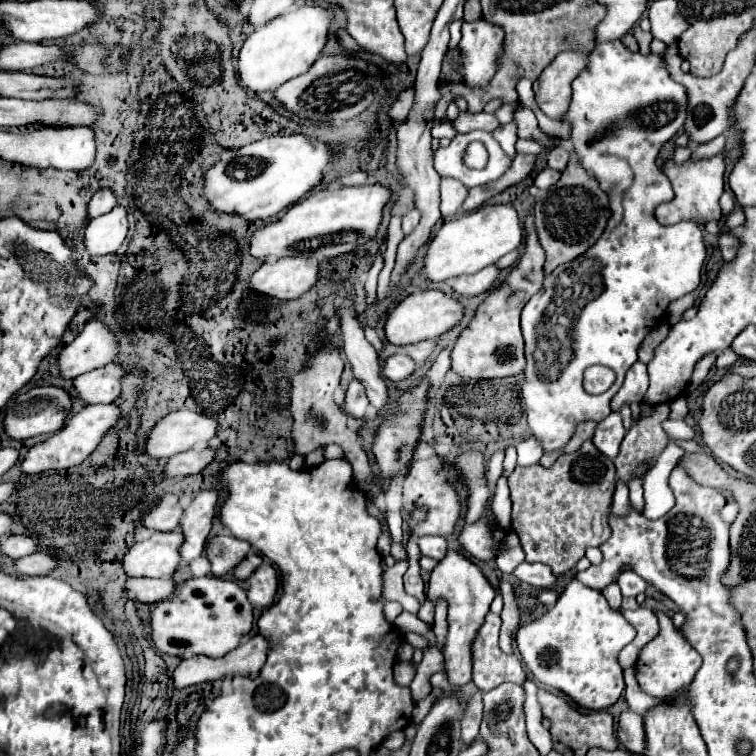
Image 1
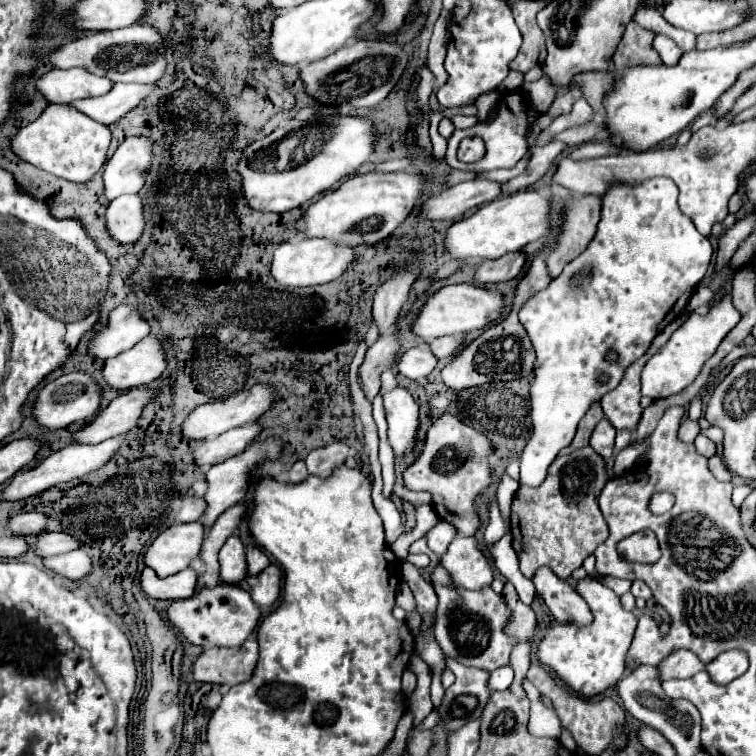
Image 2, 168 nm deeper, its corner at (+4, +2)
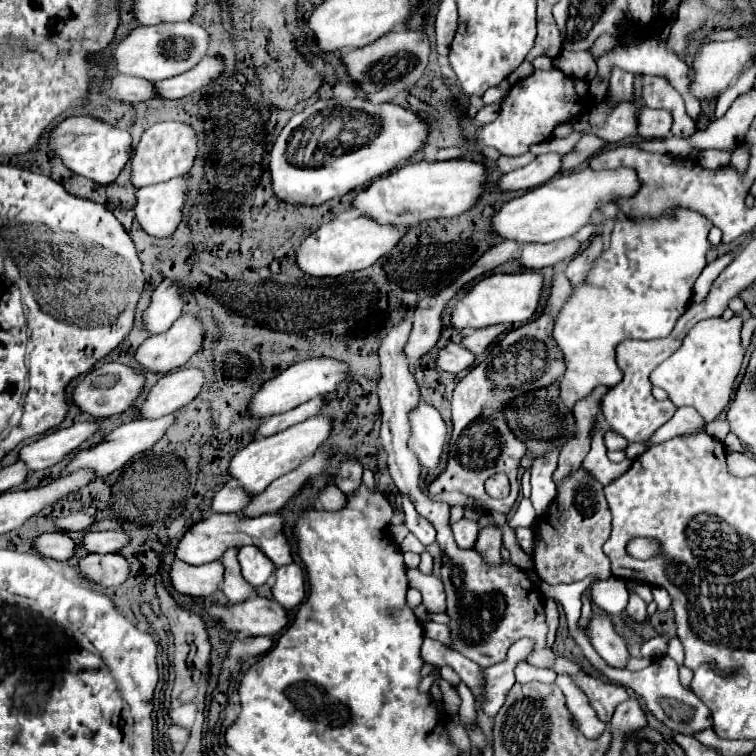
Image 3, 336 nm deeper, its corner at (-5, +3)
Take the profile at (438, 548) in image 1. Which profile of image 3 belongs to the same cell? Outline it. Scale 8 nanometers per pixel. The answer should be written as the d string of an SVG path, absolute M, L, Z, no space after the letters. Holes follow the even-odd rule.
M461 518L459 522L455 522L451 526L453 530L453 536L455 536L455 542L459 548L473 548L475 540L477 540L477 534L479 534L479 526L477 522L473 520L467 520L467 518Z

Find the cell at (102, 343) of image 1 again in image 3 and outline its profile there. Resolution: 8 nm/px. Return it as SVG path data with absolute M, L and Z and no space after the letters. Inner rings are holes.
M171 280L161 282L153 294L151 304L143 310L141 322L149 334L163 334L171 328L171 324L181 316L181 296L177 286Z

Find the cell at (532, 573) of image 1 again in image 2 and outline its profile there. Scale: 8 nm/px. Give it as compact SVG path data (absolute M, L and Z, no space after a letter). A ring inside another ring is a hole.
M544 567L536 571L534 587L558 623L574 623L578 627L590 625L590 607L568 581L558 579Z

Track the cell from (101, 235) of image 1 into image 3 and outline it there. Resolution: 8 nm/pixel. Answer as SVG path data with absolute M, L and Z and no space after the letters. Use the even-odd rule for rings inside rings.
M185 176L145 186L135 192L135 220L149 236L171 236L181 220Z

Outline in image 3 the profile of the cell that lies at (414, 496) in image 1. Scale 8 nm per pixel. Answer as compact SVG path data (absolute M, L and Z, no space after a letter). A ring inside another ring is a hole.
M557 272L553 276L549 298L541 316L507 332L495 346L489 348L489 354L457 382L451 400L453 434L449 440L449 458L445 470L429 484L431 494L439 494L443 490L457 490L477 500L482 510L509 514L519 494L517 468L521 456L525 454L525 444L511 434L505 420L501 418L501 410L505 402L513 400L517 394L557 382L563 374L563 356L559 356L559 348L551 338L551 328L559 306L563 306L563 300L567 300L571 292L573 286L565 278L565 274ZM497 472L505 472L511 482L511 494L503 500L487 498L487 492L483 488L485 480Z

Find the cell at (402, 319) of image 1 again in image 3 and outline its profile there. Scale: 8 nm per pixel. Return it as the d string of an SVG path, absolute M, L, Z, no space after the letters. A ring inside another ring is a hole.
M535 272L523 274L491 274L483 280L475 282L465 296L459 298L451 312L451 326L455 330L471 330L471 328L485 328L493 324L525 324L537 310L539 294L541 294L543 278Z

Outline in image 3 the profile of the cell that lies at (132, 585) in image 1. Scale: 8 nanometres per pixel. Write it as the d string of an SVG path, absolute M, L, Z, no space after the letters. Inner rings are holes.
M175 560L171 564L169 578L171 578L171 586L179 594L207 598L219 588L223 580L223 564L211 562L203 566L191 566L191 564L183 564L181 560Z

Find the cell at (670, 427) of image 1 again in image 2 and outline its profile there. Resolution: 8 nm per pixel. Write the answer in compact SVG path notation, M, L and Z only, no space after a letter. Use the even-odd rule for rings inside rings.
M711 426L708 429L701 430L701 433L709 437L717 446L717 454L721 455L722 451L722 441L723 441L723 431L715 426Z

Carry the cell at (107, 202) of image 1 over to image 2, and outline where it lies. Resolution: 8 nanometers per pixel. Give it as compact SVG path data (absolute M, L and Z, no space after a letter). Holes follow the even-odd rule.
M148 135L128 137L104 167L106 199L112 201L124 193L138 193L144 187L144 175L154 159L154 141Z

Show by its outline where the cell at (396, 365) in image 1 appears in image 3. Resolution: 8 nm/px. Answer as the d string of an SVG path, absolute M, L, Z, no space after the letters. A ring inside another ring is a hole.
M453 342L437 352L437 368L443 372L451 372L451 374L465 370L467 366L471 366L473 360L475 360L475 356L469 350L465 350L461 344L453 344Z

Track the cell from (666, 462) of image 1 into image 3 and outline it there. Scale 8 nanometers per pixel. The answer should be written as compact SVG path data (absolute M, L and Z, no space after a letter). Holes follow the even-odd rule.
M739 316L731 320L709 318L695 324L681 348L651 372L653 386L663 388L677 406L693 406L706 422L713 421L729 406L735 392L735 378L743 362L741 326L743 318Z

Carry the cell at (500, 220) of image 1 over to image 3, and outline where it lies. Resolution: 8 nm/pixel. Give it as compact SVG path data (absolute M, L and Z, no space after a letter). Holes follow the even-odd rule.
M581 168L567 176L553 176L545 184L527 190L523 196L505 202L501 210L491 218L491 230L499 238L513 240L517 244L555 242L573 236L581 226L585 226L599 204L613 202L621 196L629 198L637 190L639 180L631 168L619 168L617 172L595 172Z

